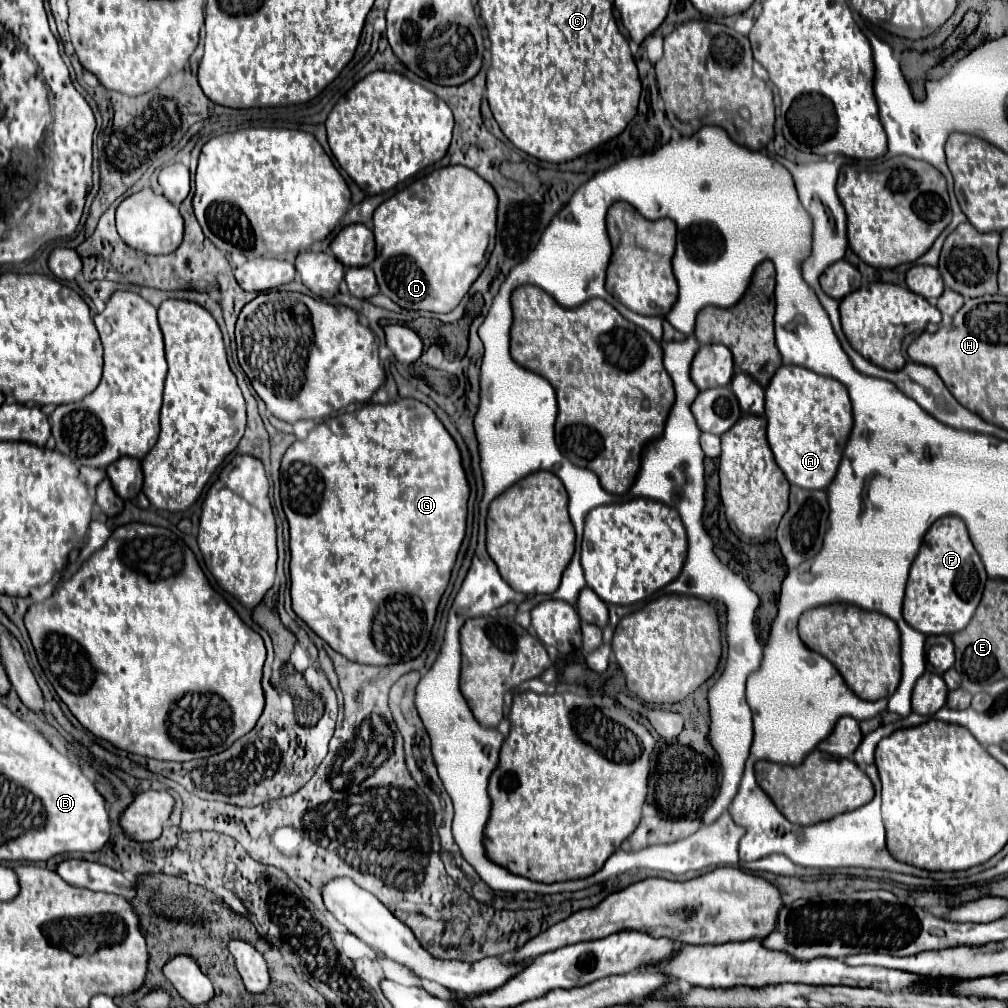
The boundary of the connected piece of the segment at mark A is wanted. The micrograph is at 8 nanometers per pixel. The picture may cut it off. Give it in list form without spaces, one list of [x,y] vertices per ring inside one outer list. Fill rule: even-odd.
[[[782,365],[766,387],[764,415],[768,421],[768,443],[774,459],[790,485],[804,489],[826,489],[836,475],[838,463],[842,459],[844,445],[852,429],[852,405],[846,387],[830,377],[820,377],[810,369],[798,365]]]

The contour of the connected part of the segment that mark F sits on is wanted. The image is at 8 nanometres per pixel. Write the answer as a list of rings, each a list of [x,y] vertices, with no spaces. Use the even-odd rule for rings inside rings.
[[[942,517],[932,523],[910,567],[902,615],[910,627],[924,635],[950,635],[962,631],[972,619],[986,583],[984,565],[958,517]]]

